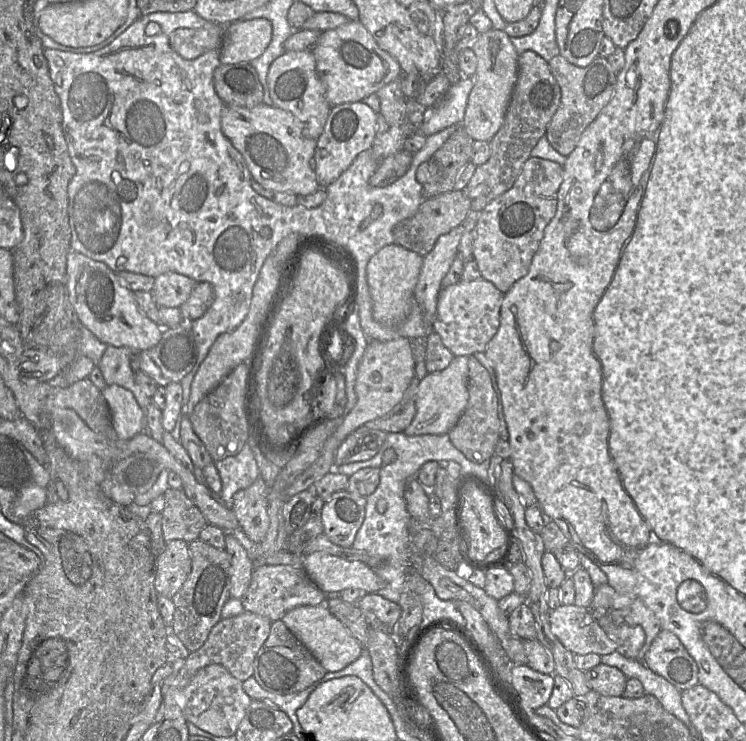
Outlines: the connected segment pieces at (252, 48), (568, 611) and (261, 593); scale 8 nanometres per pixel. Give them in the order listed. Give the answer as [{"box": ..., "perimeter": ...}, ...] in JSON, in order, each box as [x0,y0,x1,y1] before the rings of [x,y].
[{"box":[219,18,272,64],"perimeter":[[[266,18],[239,20],[225,25],[219,50],[223,64],[249,63],[260,57],[272,39],[272,23]]]},{"box":[550,605,616,655],"perimeter":[[[560,605],[550,610],[552,633],[574,655],[611,654],[616,644],[611,641],[589,608],[576,605]]]},{"box":[240,565,327,621],"perimeter":[[[256,565],[249,586],[240,598],[244,611],[263,616],[270,621],[280,620],[288,611],[299,606],[326,605],[327,595],[308,577],[303,568],[285,565]]]}]

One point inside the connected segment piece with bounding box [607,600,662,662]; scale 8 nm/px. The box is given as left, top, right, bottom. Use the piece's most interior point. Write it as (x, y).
(637, 614)

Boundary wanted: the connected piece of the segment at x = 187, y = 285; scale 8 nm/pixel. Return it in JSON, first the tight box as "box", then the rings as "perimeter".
{"box":[150,272,196,307],"perimeter":[[[166,272],[155,277],[150,291],[158,307],[180,307],[189,298],[196,281],[176,272]]]}

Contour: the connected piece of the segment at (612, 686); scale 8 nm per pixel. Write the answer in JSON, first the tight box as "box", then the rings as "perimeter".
{"box":[585,663,627,697],"perimeter":[[[600,663],[585,672],[585,676],[591,690],[605,696],[620,697],[623,695],[627,678],[618,668]]]}

